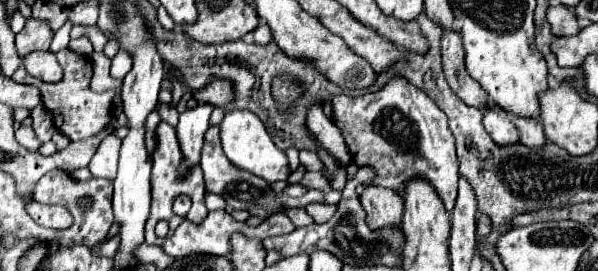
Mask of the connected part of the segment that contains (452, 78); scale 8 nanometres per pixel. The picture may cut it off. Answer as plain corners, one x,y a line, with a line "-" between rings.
443,31
441,35
441,57
443,57
443,71
449,87
463,99
467,105
485,107
489,103
487,93
467,75
465,61
463,61
463,45
457,31

